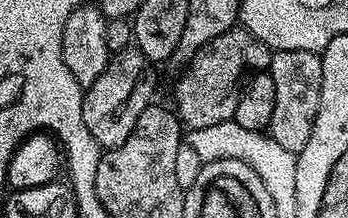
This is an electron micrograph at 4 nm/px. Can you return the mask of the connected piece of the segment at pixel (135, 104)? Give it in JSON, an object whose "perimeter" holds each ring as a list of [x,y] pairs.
{"perimeter":[[[128,48],[121,53],[114,53],[110,57],[107,68],[95,84],[91,84],[84,91],[83,124],[87,124],[87,132],[95,136],[102,151],[114,150],[135,128],[135,120],[154,101],[153,93],[157,90],[157,74],[154,63],[141,55],[140,50]]]}

